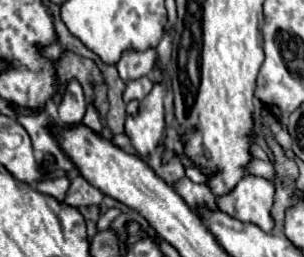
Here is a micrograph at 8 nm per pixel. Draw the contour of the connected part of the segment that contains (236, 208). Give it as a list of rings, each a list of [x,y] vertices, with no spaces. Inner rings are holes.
[[[257,175],[243,177],[233,193],[219,197],[217,207],[239,221],[259,225],[265,233],[271,233],[275,227],[271,215],[273,183],[269,183],[263,177]]]

